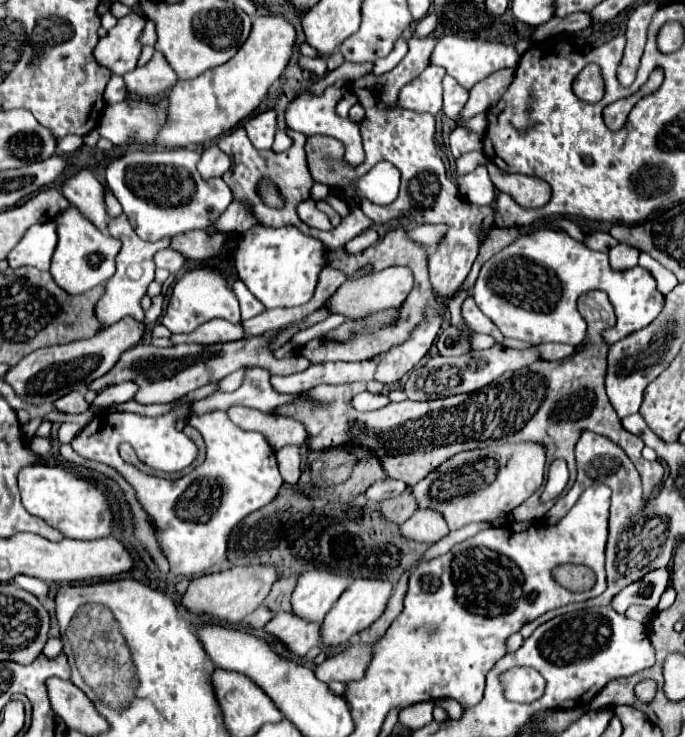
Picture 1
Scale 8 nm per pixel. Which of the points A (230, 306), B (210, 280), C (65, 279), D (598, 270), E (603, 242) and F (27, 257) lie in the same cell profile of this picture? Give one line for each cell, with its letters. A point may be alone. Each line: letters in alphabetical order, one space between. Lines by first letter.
A B
C
D
E
F

